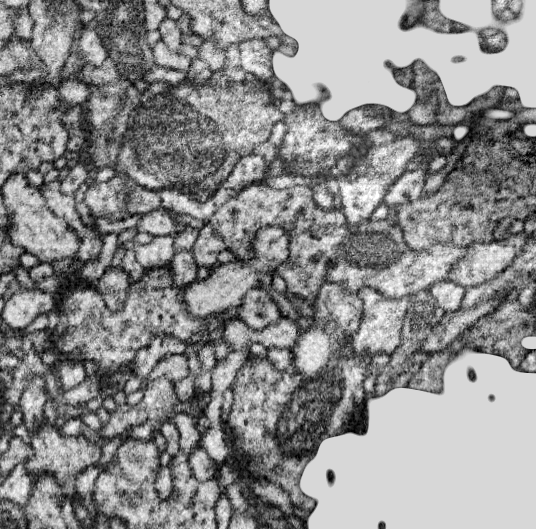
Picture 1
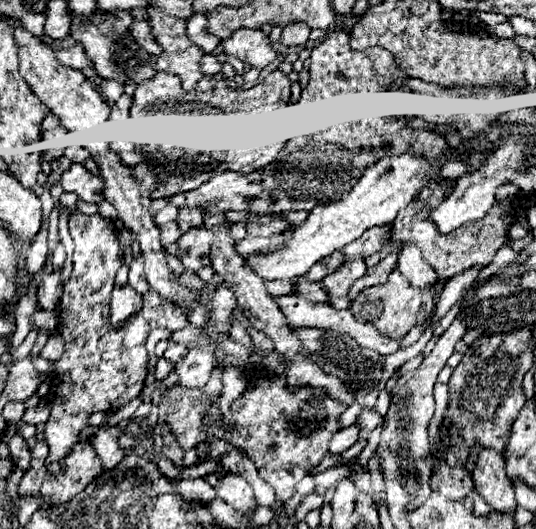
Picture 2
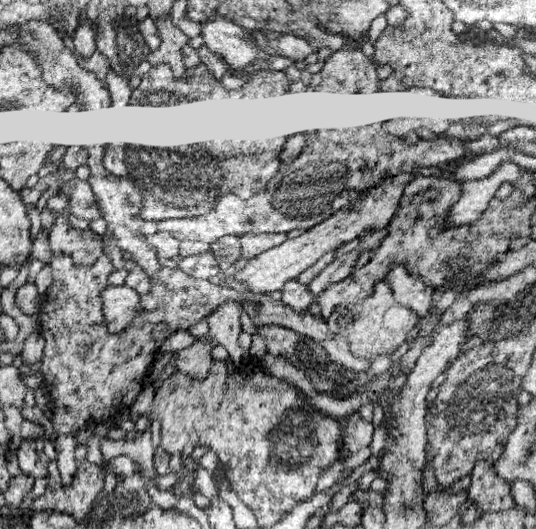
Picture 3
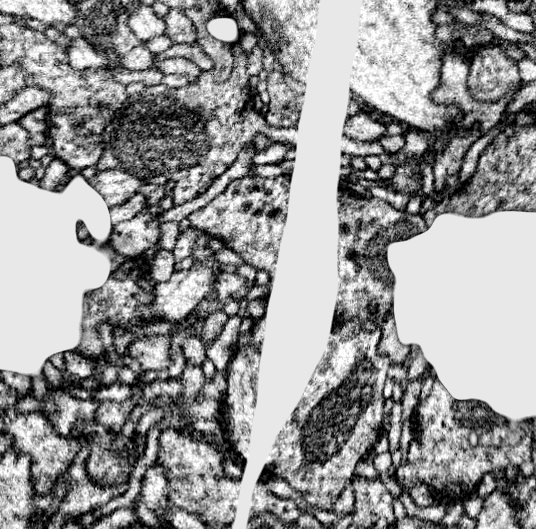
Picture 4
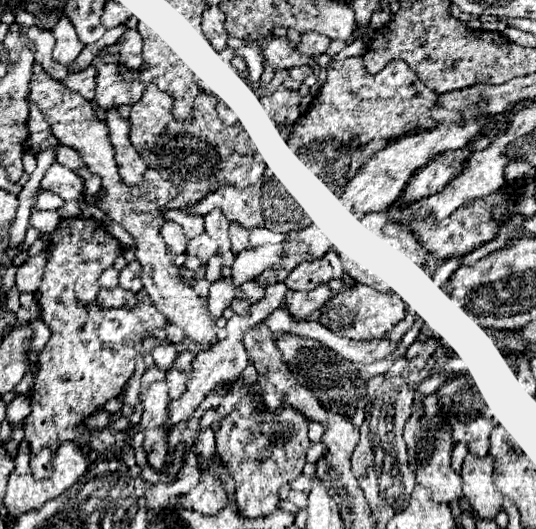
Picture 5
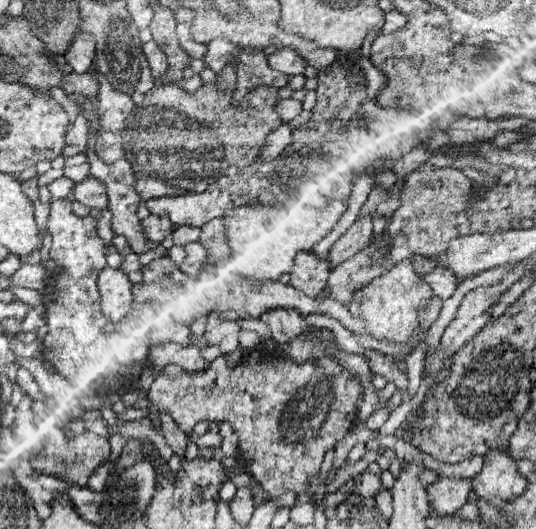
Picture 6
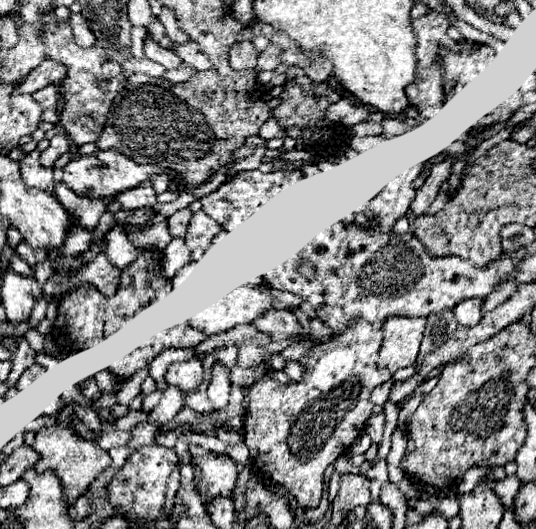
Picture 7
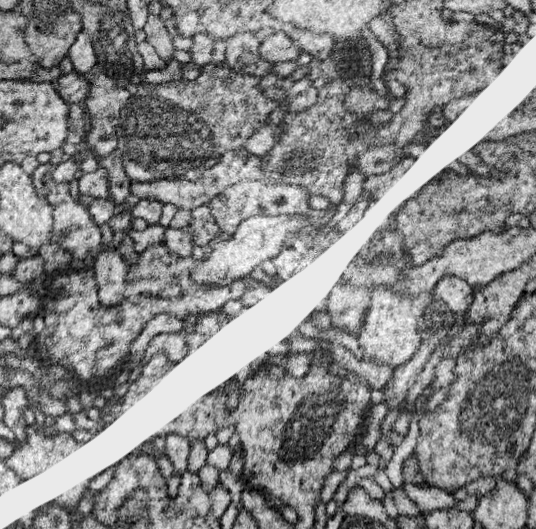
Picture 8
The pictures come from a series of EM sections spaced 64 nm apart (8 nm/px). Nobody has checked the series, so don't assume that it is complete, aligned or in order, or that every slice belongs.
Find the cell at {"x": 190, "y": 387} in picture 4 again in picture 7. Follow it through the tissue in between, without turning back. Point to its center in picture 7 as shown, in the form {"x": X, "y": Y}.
{"x": 219, "y": 391}

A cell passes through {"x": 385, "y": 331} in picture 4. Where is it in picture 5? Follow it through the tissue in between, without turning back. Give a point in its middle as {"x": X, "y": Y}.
{"x": 360, "y": 313}

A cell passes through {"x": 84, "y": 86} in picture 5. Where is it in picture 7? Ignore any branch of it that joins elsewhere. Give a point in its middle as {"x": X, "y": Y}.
{"x": 51, "y": 72}

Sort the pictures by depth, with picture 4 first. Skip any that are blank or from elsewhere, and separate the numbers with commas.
4, 7, 1, 8, 6, 3, 2, 5

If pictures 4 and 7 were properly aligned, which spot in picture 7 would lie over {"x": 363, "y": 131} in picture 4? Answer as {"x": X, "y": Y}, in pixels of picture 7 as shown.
{"x": 335, "y": 119}

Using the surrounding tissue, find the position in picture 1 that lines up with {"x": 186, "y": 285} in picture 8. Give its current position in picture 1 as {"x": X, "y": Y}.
{"x": 191, "y": 304}

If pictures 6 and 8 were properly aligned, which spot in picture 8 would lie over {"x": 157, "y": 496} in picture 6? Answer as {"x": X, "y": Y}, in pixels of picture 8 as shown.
{"x": 157, "y": 516}

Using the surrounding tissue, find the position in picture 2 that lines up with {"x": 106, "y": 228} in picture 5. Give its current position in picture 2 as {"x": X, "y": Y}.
{"x": 117, "y": 223}

